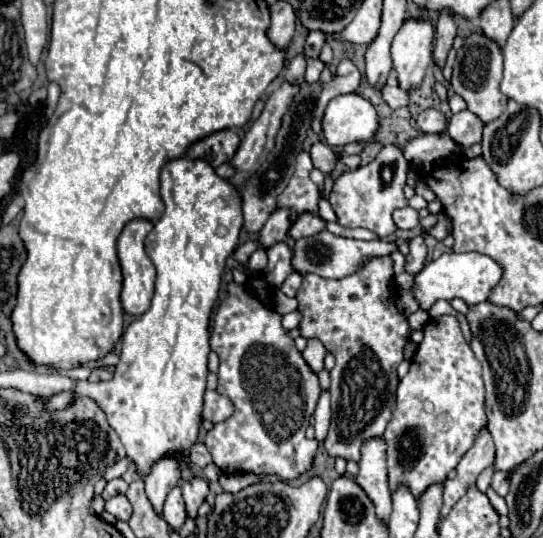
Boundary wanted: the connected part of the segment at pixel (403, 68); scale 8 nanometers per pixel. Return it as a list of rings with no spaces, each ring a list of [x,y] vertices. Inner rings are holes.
[[[408,20],[394,36],[392,62],[398,72],[398,86],[406,92],[422,84],[426,68],[432,64],[434,28],[430,22]]]

